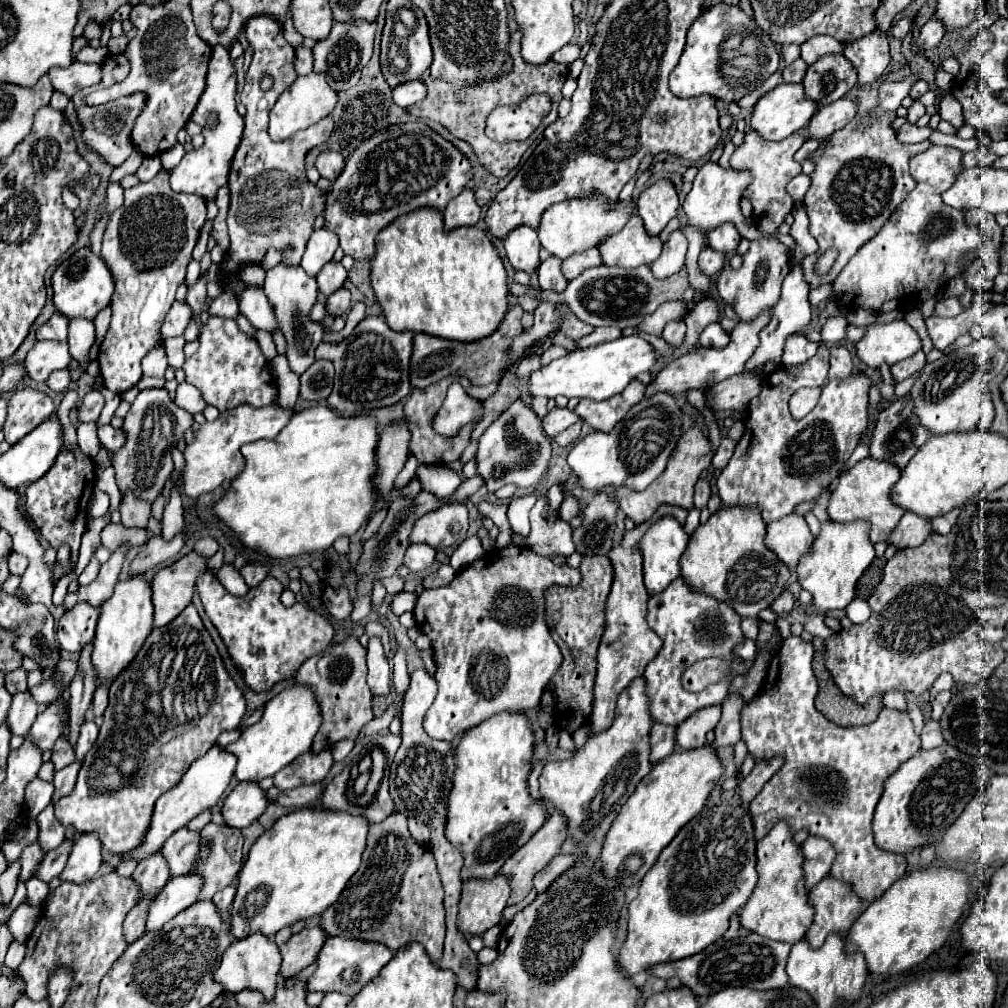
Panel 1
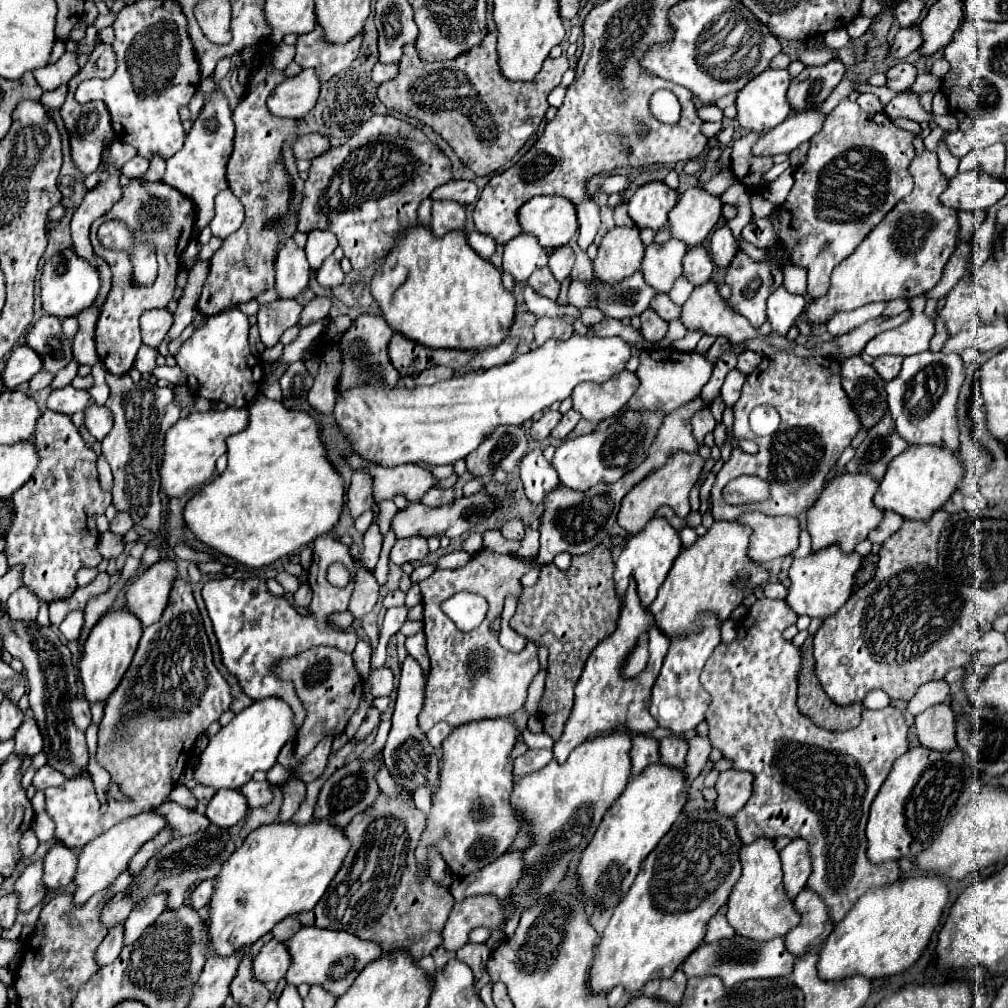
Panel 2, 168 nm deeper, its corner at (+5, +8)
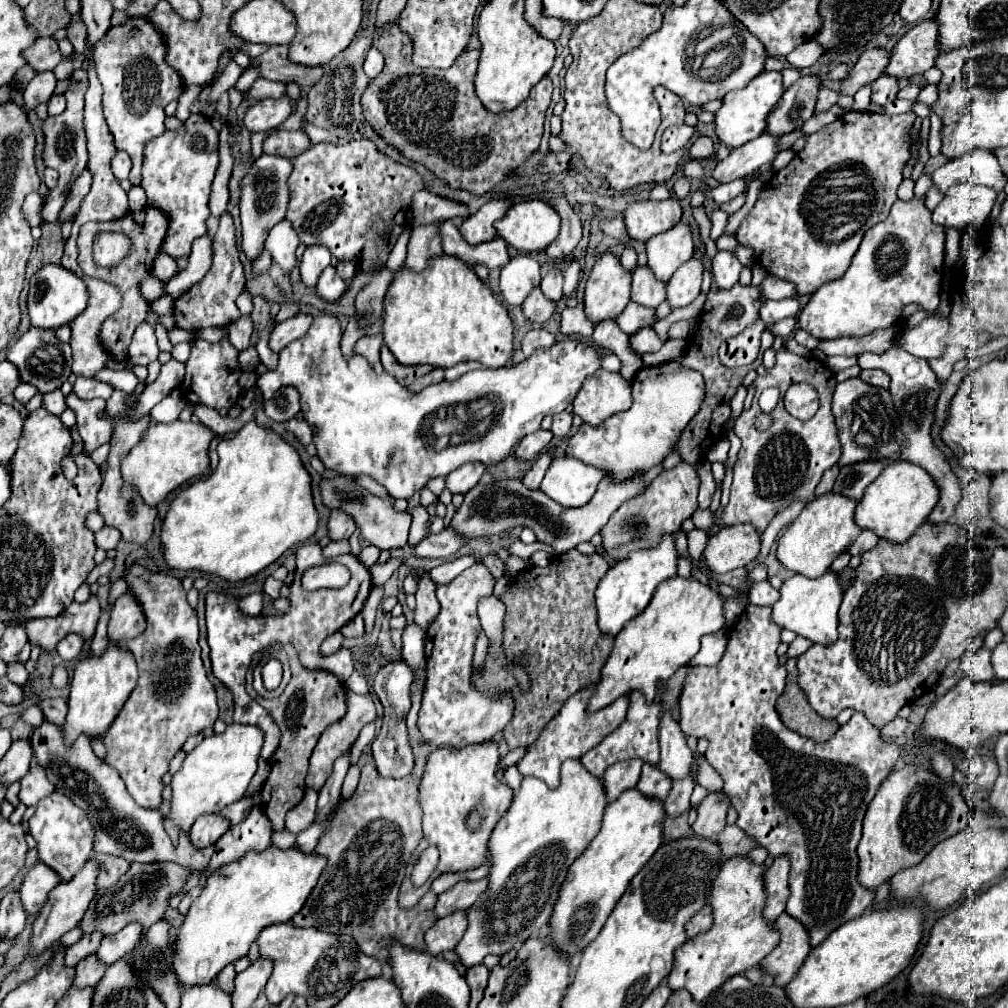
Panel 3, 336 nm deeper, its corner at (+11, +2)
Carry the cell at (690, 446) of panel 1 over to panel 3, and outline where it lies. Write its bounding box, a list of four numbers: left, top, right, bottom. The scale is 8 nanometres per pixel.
[601,461,699,561]

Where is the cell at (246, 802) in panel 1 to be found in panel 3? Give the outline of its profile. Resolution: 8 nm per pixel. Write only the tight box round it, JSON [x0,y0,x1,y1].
[189,813,229,849]

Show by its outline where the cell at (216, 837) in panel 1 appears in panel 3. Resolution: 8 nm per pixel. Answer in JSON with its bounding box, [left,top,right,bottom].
[81,863,187,937]

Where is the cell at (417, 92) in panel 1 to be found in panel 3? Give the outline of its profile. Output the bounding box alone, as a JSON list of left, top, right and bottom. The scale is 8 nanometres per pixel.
[365,47,383,79]

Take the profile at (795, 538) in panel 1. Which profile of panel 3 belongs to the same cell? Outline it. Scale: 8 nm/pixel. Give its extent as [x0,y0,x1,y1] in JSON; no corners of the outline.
[703,525,761,573]

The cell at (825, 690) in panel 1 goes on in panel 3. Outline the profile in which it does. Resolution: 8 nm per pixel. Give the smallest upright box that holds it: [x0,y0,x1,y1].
[777,659,837,741]

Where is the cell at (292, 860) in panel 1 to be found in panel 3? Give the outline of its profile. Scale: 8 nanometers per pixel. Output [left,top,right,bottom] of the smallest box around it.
[173,845,327,987]

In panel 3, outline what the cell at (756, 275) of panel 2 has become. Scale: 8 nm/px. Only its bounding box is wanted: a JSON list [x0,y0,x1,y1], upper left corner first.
[677,285,773,465]

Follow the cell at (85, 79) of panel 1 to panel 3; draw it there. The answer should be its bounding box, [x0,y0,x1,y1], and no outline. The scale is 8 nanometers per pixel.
[23,71,55,111]

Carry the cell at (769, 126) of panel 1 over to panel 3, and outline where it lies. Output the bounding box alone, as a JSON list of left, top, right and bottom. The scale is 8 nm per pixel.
[715,71,783,149]

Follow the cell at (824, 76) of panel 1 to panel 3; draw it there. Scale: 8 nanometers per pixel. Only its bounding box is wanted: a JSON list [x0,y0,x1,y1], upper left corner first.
[765,75,819,137]

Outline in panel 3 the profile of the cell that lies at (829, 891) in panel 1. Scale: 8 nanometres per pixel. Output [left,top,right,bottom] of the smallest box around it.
[759,913,811,987]

